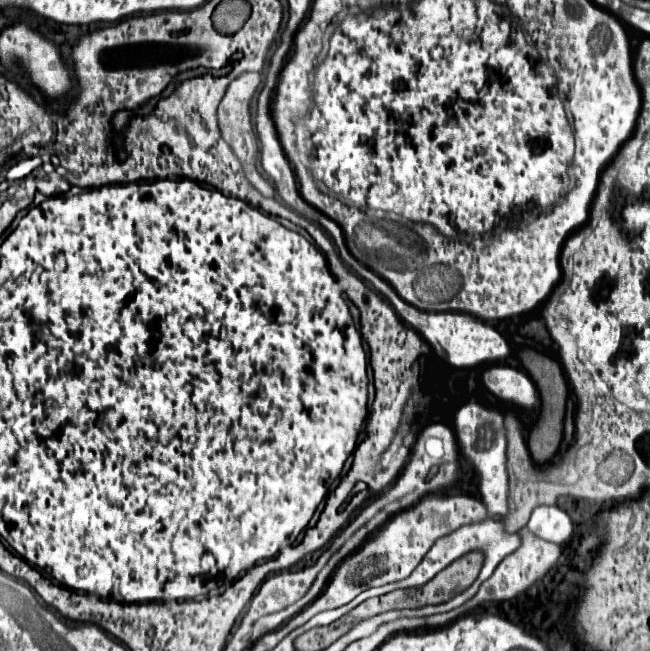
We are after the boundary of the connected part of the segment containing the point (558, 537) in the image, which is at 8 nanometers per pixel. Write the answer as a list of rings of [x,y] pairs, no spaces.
[[[540,505],[532,511],[532,517],[530,517],[526,529],[544,541],[562,545],[562,543],[570,541],[570,537],[574,533],[574,523],[564,509],[560,509],[556,505]]]

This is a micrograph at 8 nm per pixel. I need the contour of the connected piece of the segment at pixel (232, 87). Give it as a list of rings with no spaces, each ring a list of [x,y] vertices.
[[[242,73],[238,75],[226,89],[226,95],[222,97],[220,105],[218,105],[218,127],[220,127],[220,133],[222,133],[222,139],[232,147],[234,155],[238,157],[242,169],[244,169],[244,175],[246,179],[254,185],[256,191],[260,191],[264,197],[274,197],[274,187],[268,179],[264,179],[258,171],[256,171],[256,159],[258,159],[258,141],[254,137],[254,131],[252,131],[252,137],[250,137],[250,129],[248,129],[248,109],[250,109],[250,99],[256,91],[260,83],[260,75],[258,73]]]

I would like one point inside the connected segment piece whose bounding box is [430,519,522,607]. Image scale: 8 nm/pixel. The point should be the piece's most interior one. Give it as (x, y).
(491, 539)

